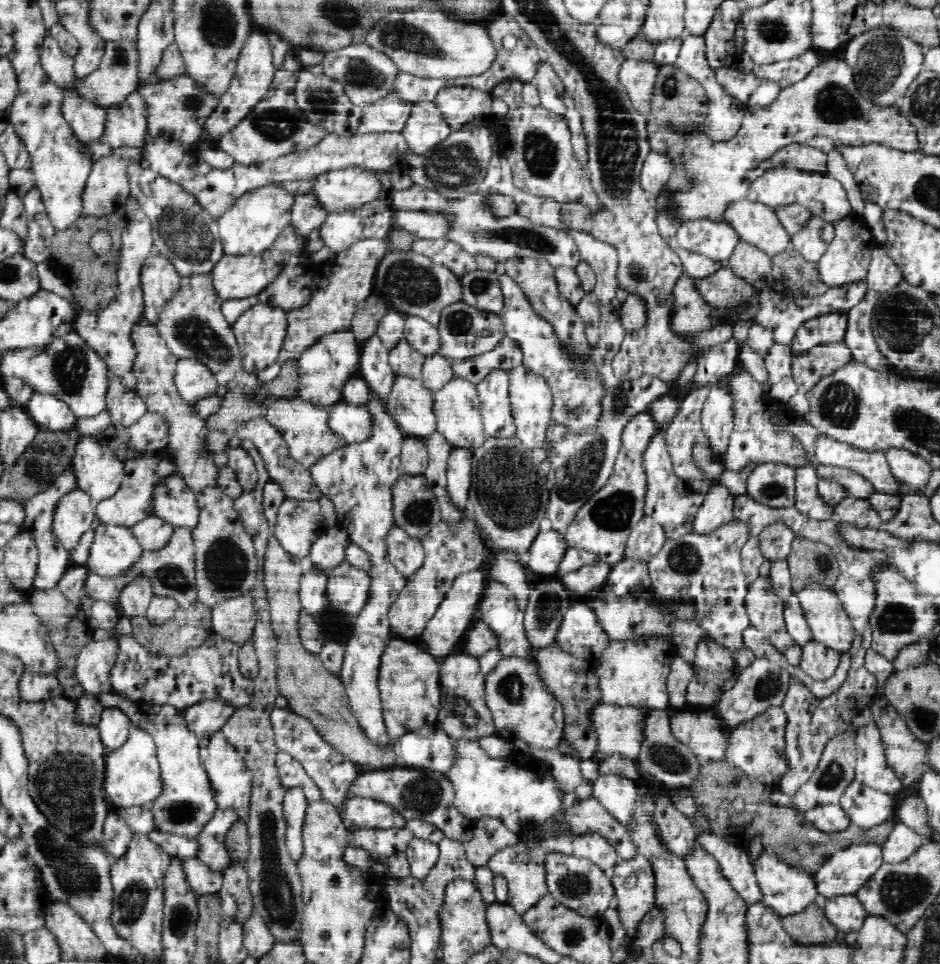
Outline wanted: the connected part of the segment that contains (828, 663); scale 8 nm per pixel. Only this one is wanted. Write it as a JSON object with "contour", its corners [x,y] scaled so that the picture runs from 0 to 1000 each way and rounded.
{"contour":[[[862,664],[852,671],[850,692],[866,705],[879,705],[889,695],[893,680],[894,676],[883,674],[870,665]]]}

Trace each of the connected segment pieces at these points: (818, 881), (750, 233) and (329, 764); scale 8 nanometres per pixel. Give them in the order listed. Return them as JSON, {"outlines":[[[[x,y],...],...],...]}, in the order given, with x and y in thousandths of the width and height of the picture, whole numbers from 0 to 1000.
{"outlines":[[[[937,873],[910,877],[894,883],[864,908],[868,925],[879,933],[909,928],[938,894]]],[[[795,205],[777,206],[769,214],[767,224],[767,228],[784,243],[786,250],[796,251],[820,267],[840,257],[839,242],[826,226],[822,216],[809,209],[797,209]]],[[[291,731],[286,737],[285,744],[290,755],[291,769],[297,778],[309,781],[315,788],[319,789],[328,804],[344,818],[345,830],[354,832],[362,840],[362,834],[368,830],[366,822],[372,813],[372,808],[381,803],[382,796],[345,769],[337,756],[326,745],[311,739],[309,733],[296,734]]]]}

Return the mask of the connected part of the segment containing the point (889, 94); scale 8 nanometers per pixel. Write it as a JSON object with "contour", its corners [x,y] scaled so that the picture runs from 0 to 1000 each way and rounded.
{"contour":[[[938,27],[904,39],[899,56],[895,59],[906,72],[907,82],[917,103],[932,113],[947,113],[956,109],[969,85],[983,71],[983,53],[981,48],[960,37],[954,31]]]}

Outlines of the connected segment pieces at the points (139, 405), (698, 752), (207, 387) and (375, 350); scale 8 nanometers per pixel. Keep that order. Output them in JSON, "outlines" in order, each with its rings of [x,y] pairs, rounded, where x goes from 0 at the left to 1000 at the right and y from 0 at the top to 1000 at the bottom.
{"outlines":[[[[113,383],[112,424],[121,443],[138,443],[145,440],[155,427],[157,420],[145,404],[136,402],[132,392]]],[[[754,735],[723,738],[713,745],[712,756],[746,794],[769,786],[772,761]]],[[[201,372],[188,373],[186,401],[191,413],[205,419],[210,415],[228,409],[230,395],[219,381],[203,376]]],[[[401,346],[391,349],[382,359],[382,390],[404,410],[413,409],[420,387],[414,378],[414,362]]]]}

